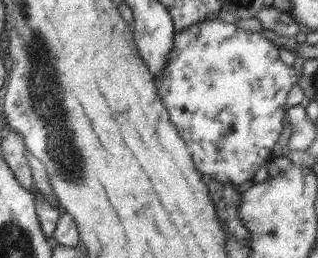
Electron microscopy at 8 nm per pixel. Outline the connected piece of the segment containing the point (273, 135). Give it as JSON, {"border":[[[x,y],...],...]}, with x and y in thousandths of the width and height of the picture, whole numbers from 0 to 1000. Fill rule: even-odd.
{"border":[[[670,74],[619,81],[607,97],[585,109],[553,116],[541,143],[541,178],[528,198],[522,248],[509,260],[509,279],[484,298],[484,326],[500,391],[525,426],[531,469],[550,488],[550,504],[563,516],[563,531],[575,543],[575,558],[588,566],[588,581],[601,593],[601,628],[607,651],[626,674],[657,678],[664,698],[692,705],[695,713],[726,713],[748,721],[777,698],[792,698],[802,667],[846,620],[855,605],[855,574],[874,547],[877,519],[887,512],[896,481],[899,422],[896,380],[903,357],[918,329],[931,326],[934,298],[943,283],[928,283],[915,260],[890,248],[871,217],[874,182],[849,155],[840,155],[821,128],[789,124],[783,116],[745,112],[736,89],[701,85],[701,78]]]}

